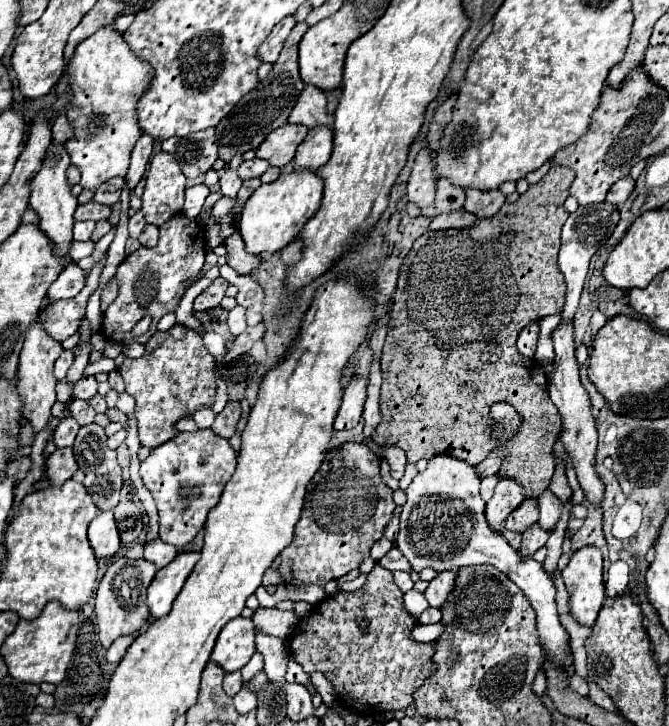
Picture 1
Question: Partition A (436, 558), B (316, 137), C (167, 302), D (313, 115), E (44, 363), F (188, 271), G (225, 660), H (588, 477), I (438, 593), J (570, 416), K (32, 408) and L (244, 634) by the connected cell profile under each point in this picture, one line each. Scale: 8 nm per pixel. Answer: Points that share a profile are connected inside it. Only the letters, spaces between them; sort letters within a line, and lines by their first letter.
A
B
C F
D
E K
G L
H J
I

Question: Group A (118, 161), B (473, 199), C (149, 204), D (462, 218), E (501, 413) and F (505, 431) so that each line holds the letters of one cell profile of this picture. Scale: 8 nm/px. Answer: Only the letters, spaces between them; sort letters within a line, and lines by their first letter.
A
B
C
D
E F

